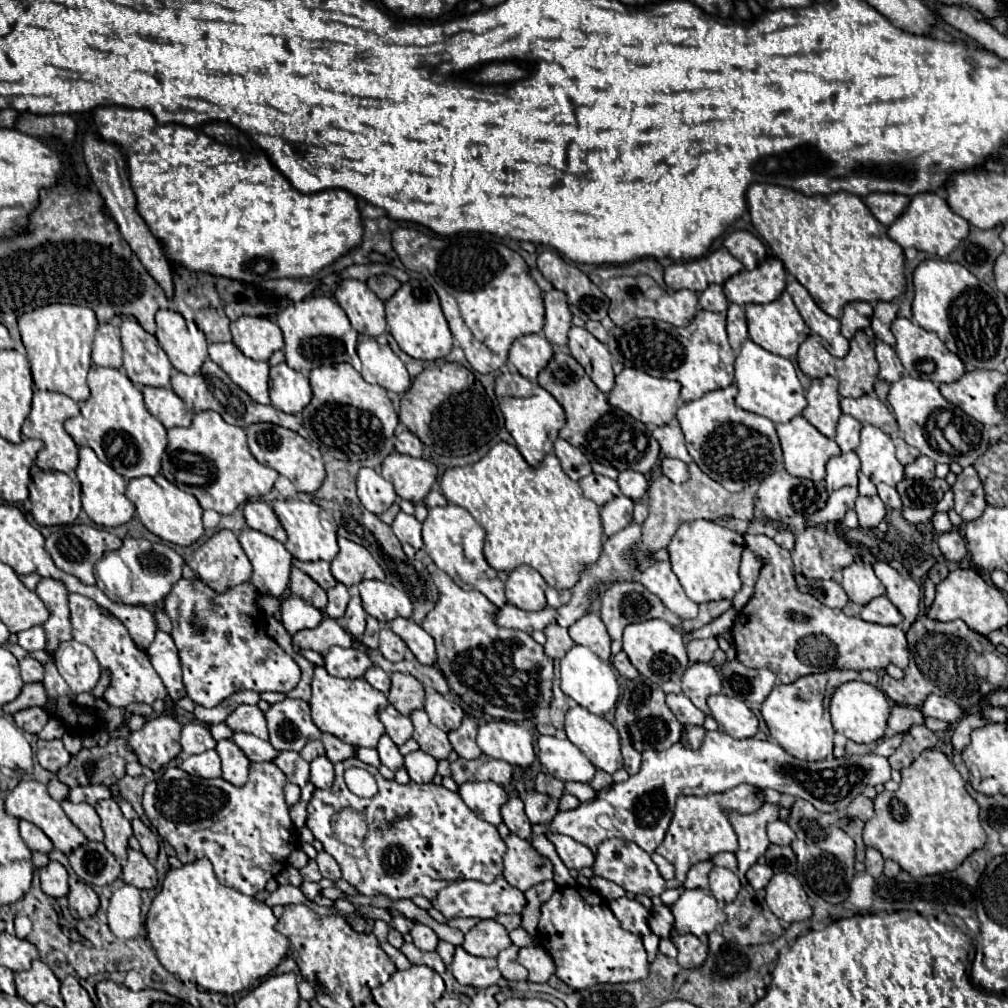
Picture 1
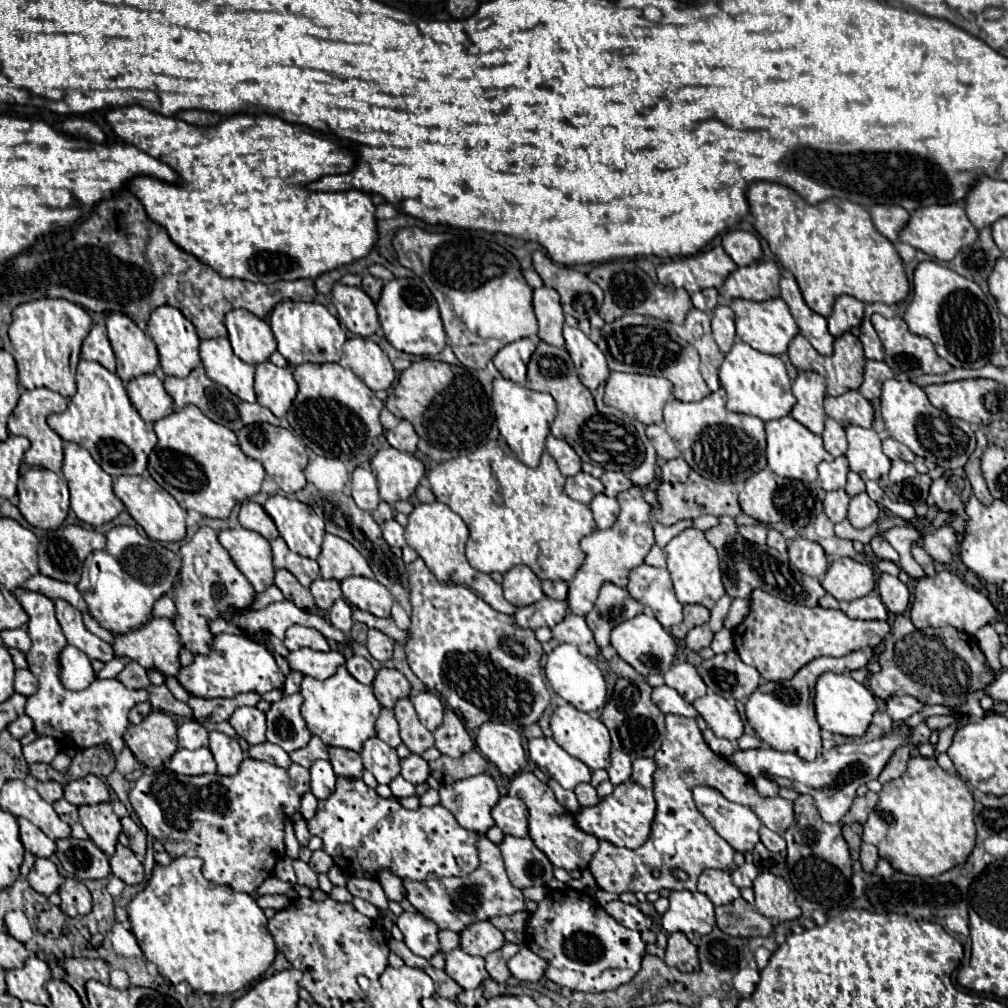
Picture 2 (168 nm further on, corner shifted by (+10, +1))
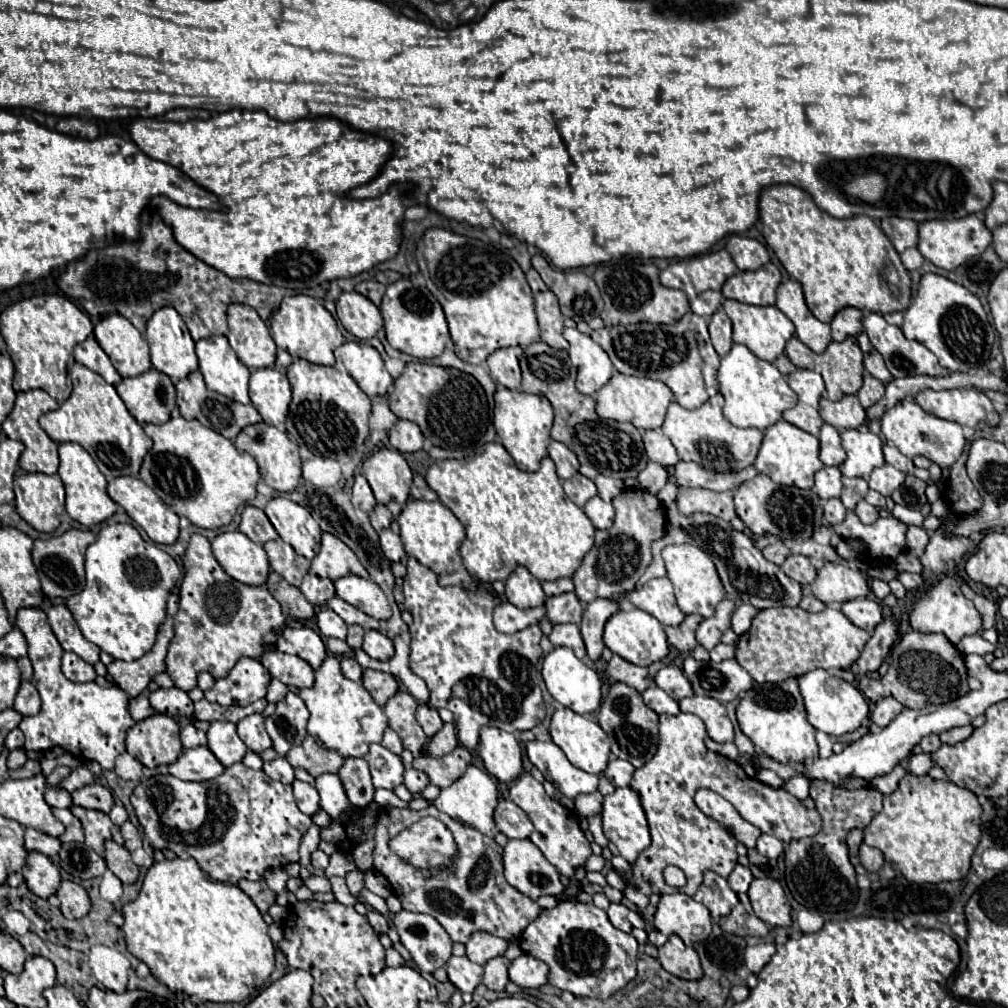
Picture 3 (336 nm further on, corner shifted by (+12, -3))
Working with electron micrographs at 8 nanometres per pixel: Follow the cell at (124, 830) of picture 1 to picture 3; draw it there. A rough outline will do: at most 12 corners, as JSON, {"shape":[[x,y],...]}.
{"shape":[[71,806],[85,844],[103,856],[113,822],[105,812]]}

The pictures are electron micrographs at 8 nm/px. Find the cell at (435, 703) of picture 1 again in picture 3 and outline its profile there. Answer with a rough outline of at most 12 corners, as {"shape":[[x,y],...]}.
{"shape":[[419,704],[417,722],[429,738],[443,726],[437,710]]}

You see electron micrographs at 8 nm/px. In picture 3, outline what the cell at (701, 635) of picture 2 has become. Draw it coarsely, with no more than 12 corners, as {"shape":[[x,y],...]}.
{"shape":[[729,596],[719,602],[715,616],[705,618],[695,632],[707,650],[721,642],[731,628],[737,602]]}

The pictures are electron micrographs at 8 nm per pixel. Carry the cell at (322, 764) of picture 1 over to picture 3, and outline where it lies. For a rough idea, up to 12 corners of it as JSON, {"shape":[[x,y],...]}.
{"shape":[[323,774],[315,784],[321,808],[339,818],[355,808],[337,774]]}

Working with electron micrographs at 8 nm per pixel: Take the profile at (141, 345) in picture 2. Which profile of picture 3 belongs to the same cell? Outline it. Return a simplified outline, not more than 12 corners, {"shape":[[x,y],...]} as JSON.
{"shape":[[109,314],[93,334],[123,378],[151,368],[147,340]]}

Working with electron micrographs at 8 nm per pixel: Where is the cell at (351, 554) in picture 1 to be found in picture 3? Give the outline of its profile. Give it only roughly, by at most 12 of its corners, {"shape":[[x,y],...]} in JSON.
{"shape":[[323,534],[311,572],[329,580],[367,570],[337,536]]}

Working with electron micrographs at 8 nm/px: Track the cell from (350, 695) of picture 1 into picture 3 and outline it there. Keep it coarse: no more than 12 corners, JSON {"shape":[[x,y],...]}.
{"shape":[[327,656],[299,696],[307,732],[343,758],[365,758],[383,708]]}

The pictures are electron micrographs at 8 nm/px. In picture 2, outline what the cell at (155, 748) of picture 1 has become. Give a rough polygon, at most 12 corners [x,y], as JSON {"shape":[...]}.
{"shape":[[153,710],[123,740],[143,766],[177,752],[177,724]]}

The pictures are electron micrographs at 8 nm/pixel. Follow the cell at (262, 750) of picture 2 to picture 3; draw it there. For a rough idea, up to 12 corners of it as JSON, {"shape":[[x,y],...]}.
{"shape":[[283,756],[265,762],[263,772],[283,784],[295,782],[295,770]]}

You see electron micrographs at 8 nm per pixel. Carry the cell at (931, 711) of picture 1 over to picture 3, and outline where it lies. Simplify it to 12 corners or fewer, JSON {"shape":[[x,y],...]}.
{"shape":[[883,698],[875,704],[871,720],[885,728],[901,710],[895,698]]}

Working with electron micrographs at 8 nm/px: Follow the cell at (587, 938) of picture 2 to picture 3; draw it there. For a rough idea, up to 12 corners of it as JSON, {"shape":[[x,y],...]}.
{"shape":[[563,900],[519,946],[549,984],[605,1000],[637,976],[637,940]]}

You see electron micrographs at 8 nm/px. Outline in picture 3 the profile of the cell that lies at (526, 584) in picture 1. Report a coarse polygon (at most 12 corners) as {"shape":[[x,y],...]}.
{"shape":[[519,566],[505,582],[505,598],[517,608],[545,602],[539,580]]}

